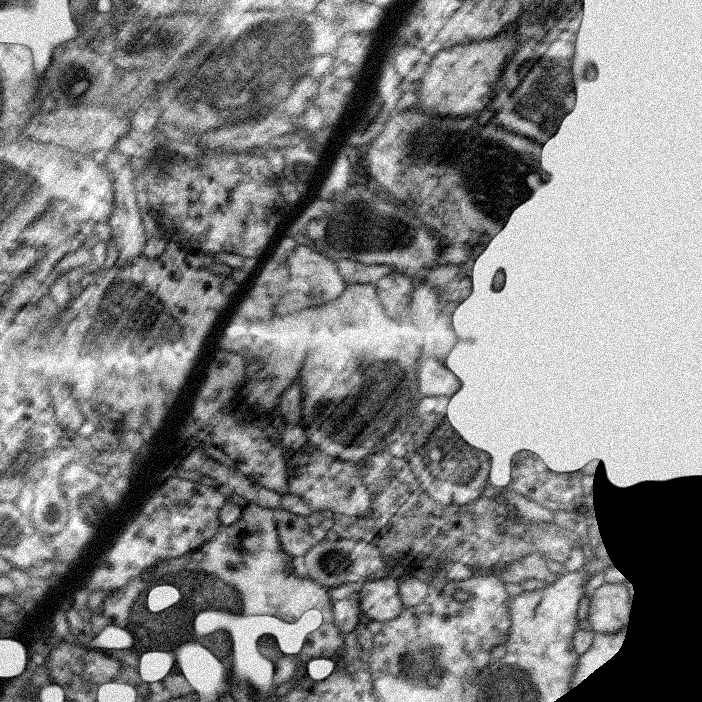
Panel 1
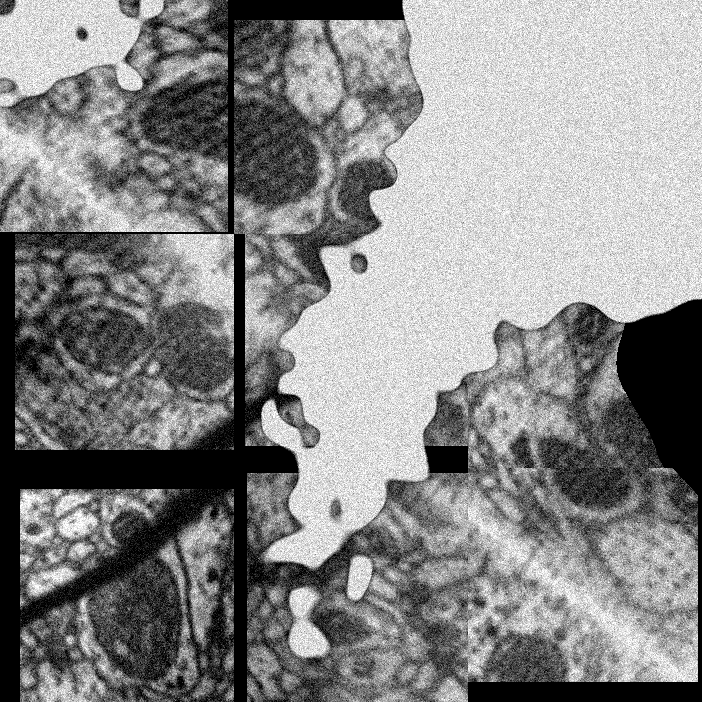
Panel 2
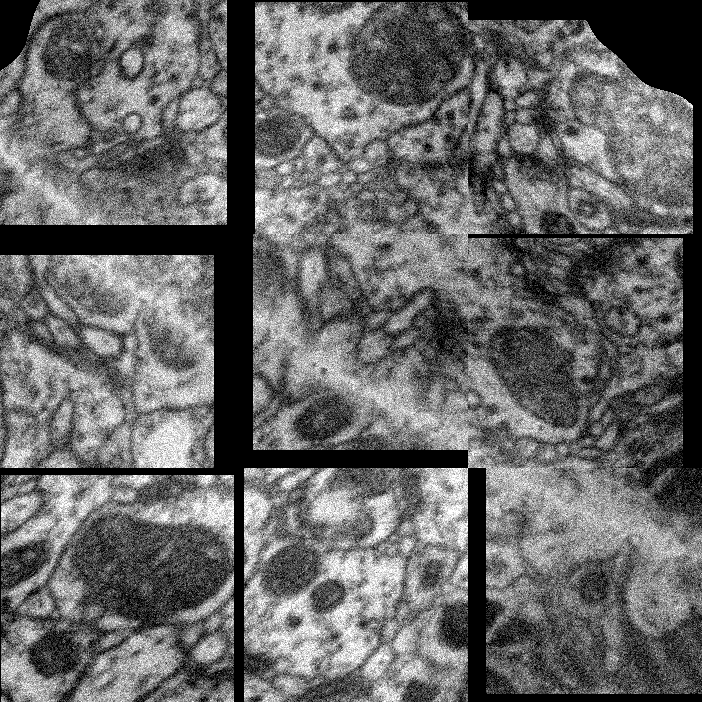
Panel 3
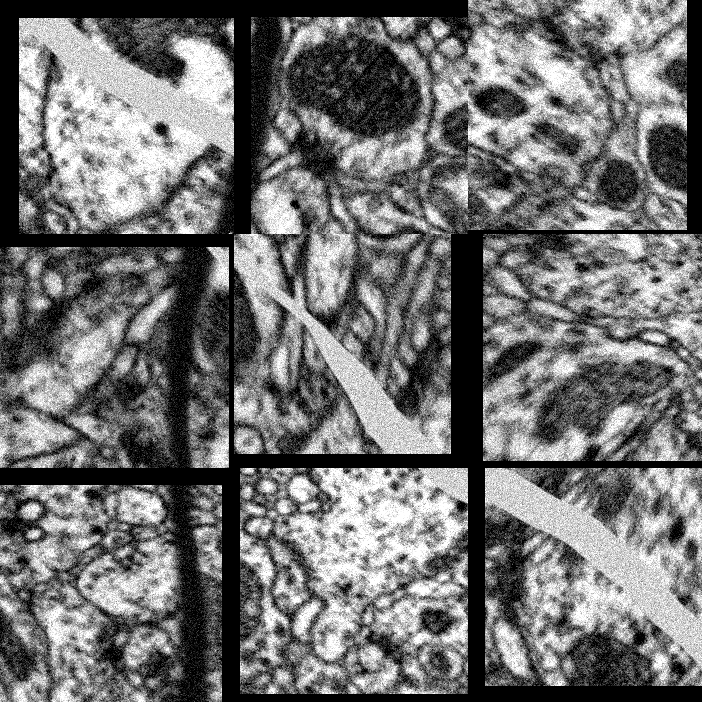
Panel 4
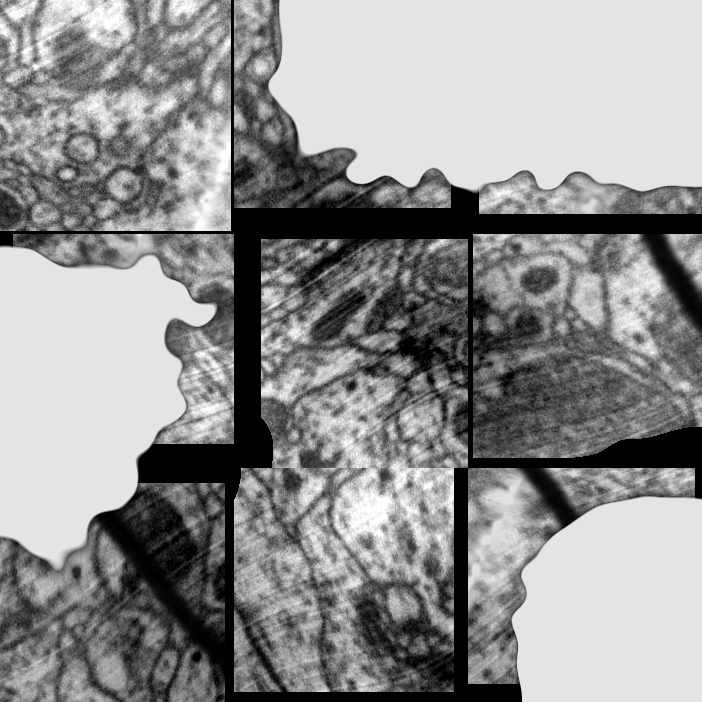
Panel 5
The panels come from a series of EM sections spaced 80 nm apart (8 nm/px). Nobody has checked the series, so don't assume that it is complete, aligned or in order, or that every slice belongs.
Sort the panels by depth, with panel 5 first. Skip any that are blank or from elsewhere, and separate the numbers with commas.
5, 4, 3, 2, 1

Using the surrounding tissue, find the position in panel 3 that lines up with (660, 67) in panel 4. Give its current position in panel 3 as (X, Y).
(400, 698)

